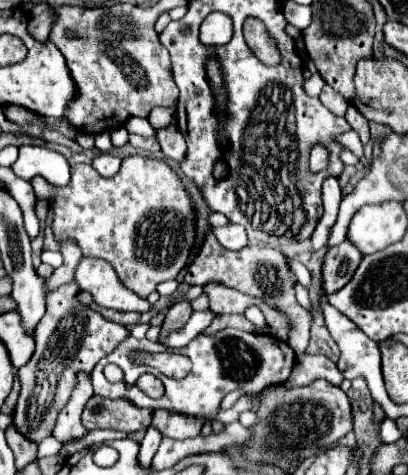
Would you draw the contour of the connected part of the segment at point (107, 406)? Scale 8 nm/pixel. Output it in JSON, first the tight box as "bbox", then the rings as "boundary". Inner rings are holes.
{"bbox":[83,395,153,433],"boundary":[[[93,395],[85,409],[83,409],[83,425],[91,429],[117,429],[125,433],[141,431],[151,425],[153,411],[147,411],[143,407],[133,407],[127,399],[103,399]],[[95,401],[95,411],[93,411]]]}

